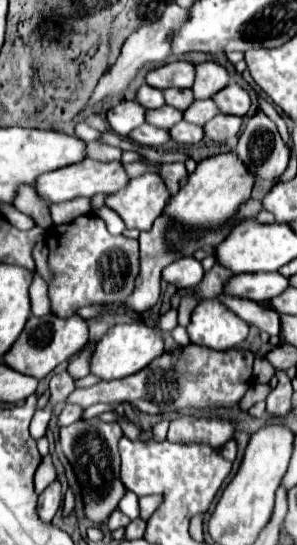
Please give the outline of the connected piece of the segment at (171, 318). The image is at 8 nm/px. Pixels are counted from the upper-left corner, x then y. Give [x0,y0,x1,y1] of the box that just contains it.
[157,308,179,350]

